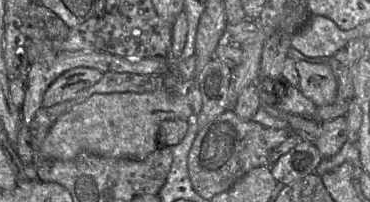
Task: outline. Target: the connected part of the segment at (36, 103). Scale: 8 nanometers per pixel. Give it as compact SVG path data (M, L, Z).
M60 51L53 57L43 57L28 67L25 83L25 99L21 108L22 123L30 126L36 112L43 107L42 100L48 87L63 73L76 67L88 67L99 70L101 73L118 72L146 75L162 75L165 72L167 59L165 57L150 57L144 59L127 59L110 53L93 51Z

